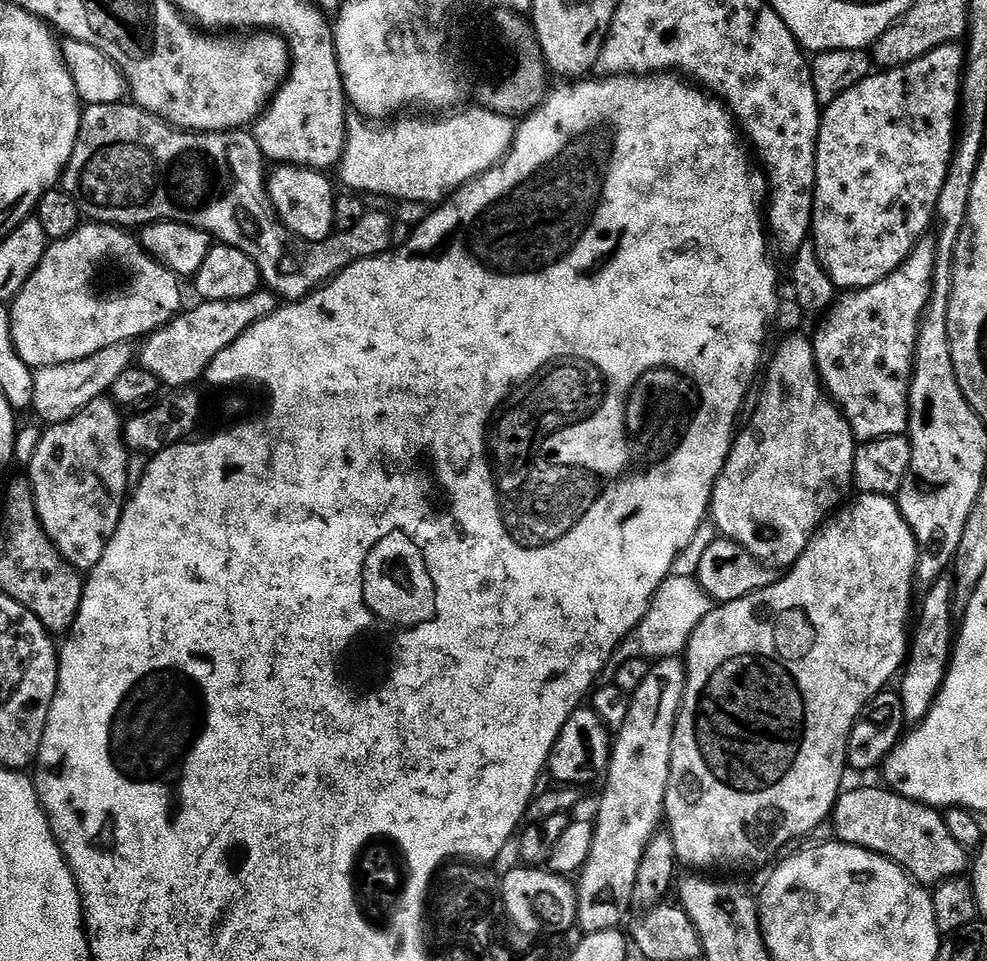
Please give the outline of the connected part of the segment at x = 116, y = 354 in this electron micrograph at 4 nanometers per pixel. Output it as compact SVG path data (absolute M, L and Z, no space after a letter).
M131 343L115 344L106 346L106 350L98 350L98 354L87 356L78 362L35 369L32 402L34 412L37 412L45 420L43 423L48 426L73 420L83 408L90 406L90 402L111 393L118 376L133 367L134 348L133 352L132 348Z

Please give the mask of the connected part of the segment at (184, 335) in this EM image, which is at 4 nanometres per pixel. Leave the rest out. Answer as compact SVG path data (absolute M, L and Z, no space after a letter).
M261 290L250 294L250 298L214 302L205 300L197 303L197 308L189 307L175 316L169 324L149 335L144 349L139 349L138 364L145 373L154 375L165 389L177 390L195 385L195 380L205 379L210 362L226 350L238 338L250 330L262 318L274 314L278 307L276 293Z

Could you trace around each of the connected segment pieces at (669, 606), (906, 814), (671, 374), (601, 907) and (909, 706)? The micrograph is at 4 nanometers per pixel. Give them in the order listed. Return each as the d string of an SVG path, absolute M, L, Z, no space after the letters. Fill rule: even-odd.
M673 574L669 576L652 596L651 604L647 608L642 622L612 652L611 658L608 659L607 671L609 673L616 672L628 662L639 661L640 657L637 656L636 652L640 652L641 659L648 662L677 657L687 649L688 640L693 630L701 624L702 618L711 609L711 599L693 575L679 576L679 574ZM652 640L656 640L656 644L664 644L664 640L672 640L672 648L668 648L668 652L648 652L648 644L652 644Z
M879 787L841 791L830 817L830 824L836 827L835 839L893 860L918 884L937 886L959 877L963 873L960 871L969 867L970 856L950 834L944 816L935 808Z
M652 364L652 368L644 368L632 384L628 384L628 392L624 392L624 432L636 440L636 436L652 436L656 444L664 444L664 464L684 448L684 440L692 436L692 428L696 428L696 420L700 420L700 412L704 412L704 388L700 388L700 380L692 376L692 372L684 372L684 368L676 368L676 364Z
M627 720L615 733L612 758L614 768L620 771L620 781L603 781L604 797L600 800L600 813L594 819L596 833L590 858L578 876L576 924L581 928L581 933L619 929L628 907L634 904L638 870L642 866L648 843L656 836L662 820L659 815L648 816L644 808L632 808L632 804L662 806L666 802L675 729L676 724L639 724L635 720ZM643 776L649 776L652 780L660 776L660 781L657 784L647 784L640 780Z
M940 574L928 588L924 601L919 601L920 617L915 617L914 631L910 636L910 647L906 663L902 669L902 679L898 691L904 707L904 718L909 725L918 726L923 722L944 685L948 676L948 666L952 662L954 647L954 624L952 628L952 600L954 601L954 580L951 575Z

